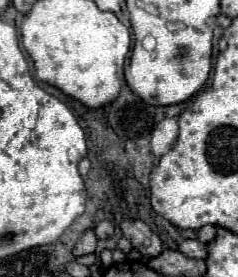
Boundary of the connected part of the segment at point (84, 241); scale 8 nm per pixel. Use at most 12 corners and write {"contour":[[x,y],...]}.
{"contour":[[87,231],[75,245],[73,255],[95,253],[97,237]]}

